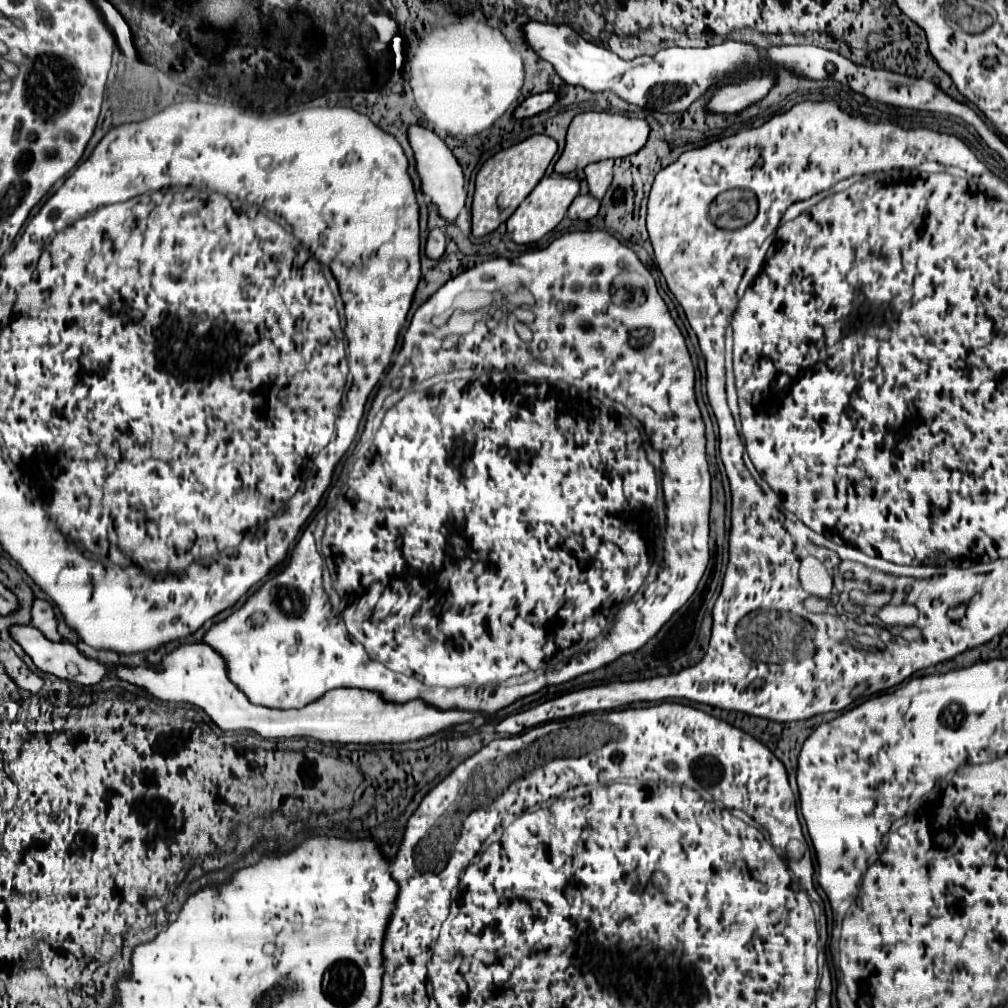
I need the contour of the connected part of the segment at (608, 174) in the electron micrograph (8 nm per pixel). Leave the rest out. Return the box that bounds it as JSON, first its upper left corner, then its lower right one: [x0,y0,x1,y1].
[585,161,613,199]

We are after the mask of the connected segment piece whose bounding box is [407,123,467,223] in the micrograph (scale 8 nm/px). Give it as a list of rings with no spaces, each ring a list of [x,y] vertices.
[[[417,123],[407,127],[407,137],[409,137],[409,145],[413,149],[413,157],[415,157],[415,171],[421,179],[421,191],[431,197],[439,215],[445,221],[453,223],[459,217],[461,209],[465,207],[465,199],[467,199],[465,177],[463,177],[463,169],[461,169],[457,157],[451,153],[451,149],[445,145],[445,141],[441,137],[437,137],[433,131],[429,131]]]

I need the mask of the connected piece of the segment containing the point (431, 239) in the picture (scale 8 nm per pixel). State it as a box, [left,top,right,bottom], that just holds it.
[425,229,447,259]

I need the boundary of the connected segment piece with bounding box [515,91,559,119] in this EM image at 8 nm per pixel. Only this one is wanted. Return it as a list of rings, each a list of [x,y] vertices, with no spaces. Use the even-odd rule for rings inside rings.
[[[545,91],[545,93],[539,93],[539,95],[531,95],[515,109],[515,117],[519,117],[519,119],[533,117],[541,111],[551,109],[557,103],[557,99],[559,99],[559,93],[555,93],[555,91]]]

